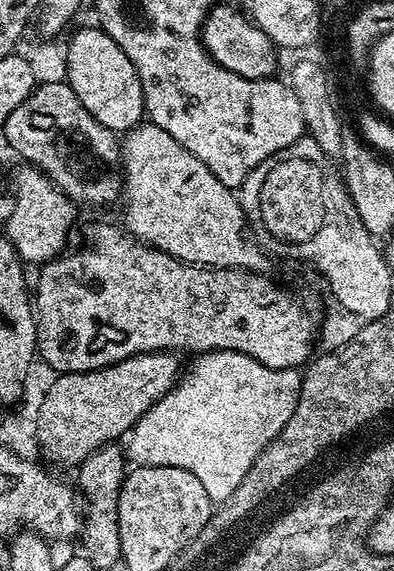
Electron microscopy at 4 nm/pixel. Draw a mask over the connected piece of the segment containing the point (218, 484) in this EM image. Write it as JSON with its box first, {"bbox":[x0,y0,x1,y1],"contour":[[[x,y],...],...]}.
{"bbox":[127,352,302,502],"contour":[[[203,352],[194,360],[197,361],[190,368],[188,365],[184,369],[183,375],[178,379],[176,386],[163,398],[155,401],[151,406],[151,410],[147,410],[147,414],[143,414],[137,419],[137,424],[133,428],[133,431],[128,433],[127,436],[127,441],[129,440],[129,448],[127,444],[127,456],[137,466],[148,466],[150,468],[154,468],[155,466],[175,466],[176,468],[187,470],[191,474],[195,474],[195,478],[199,478],[199,482],[203,482],[210,500],[224,502],[231,497],[231,494],[235,493],[236,487],[242,482],[243,476],[251,469],[252,463],[255,462],[261,451],[272,443],[273,439],[283,430],[283,426],[287,426],[287,422],[294,410],[296,410],[297,403],[301,397],[302,373],[296,368],[263,366],[263,362],[259,362],[247,354],[239,354],[238,352]]]}

